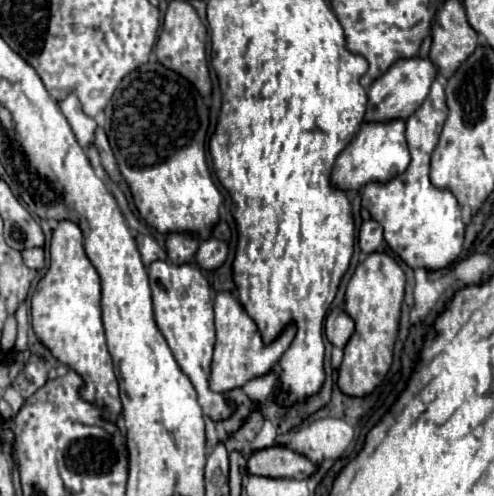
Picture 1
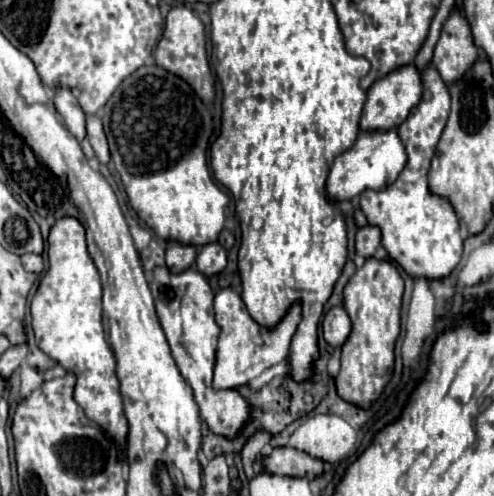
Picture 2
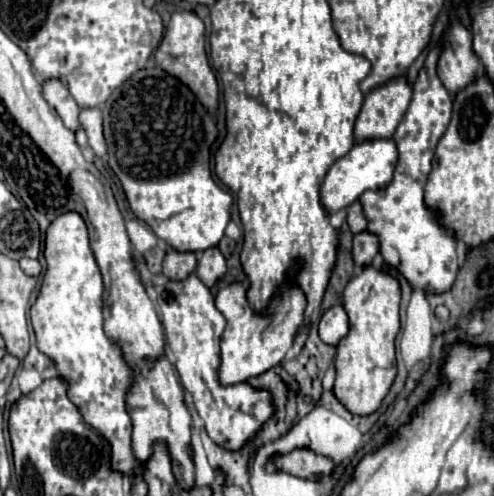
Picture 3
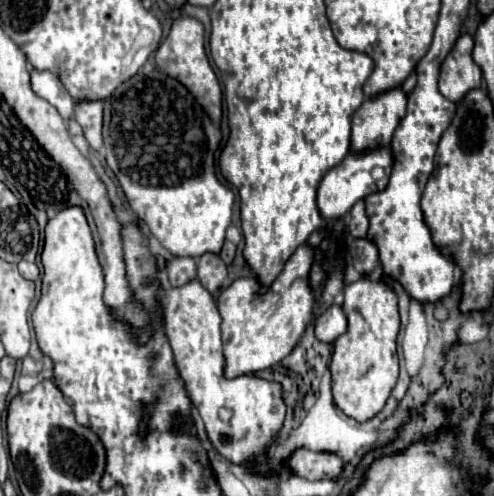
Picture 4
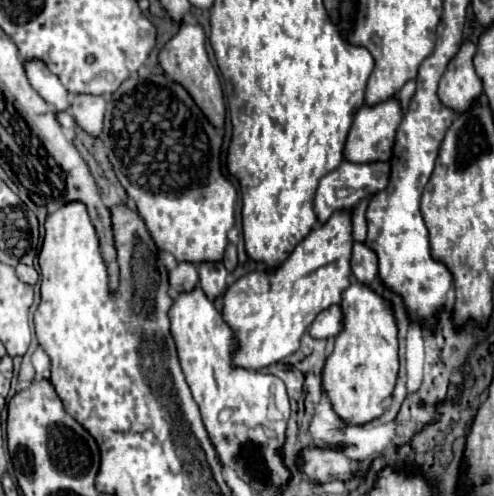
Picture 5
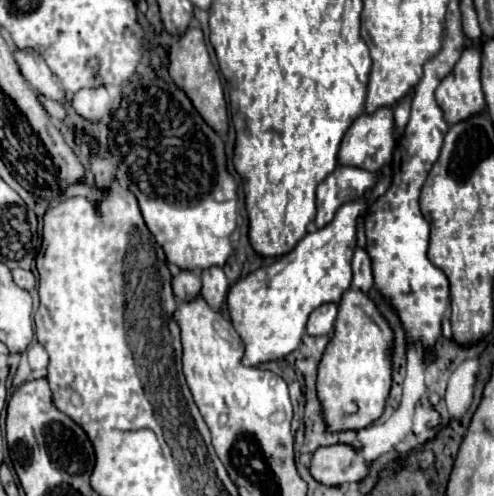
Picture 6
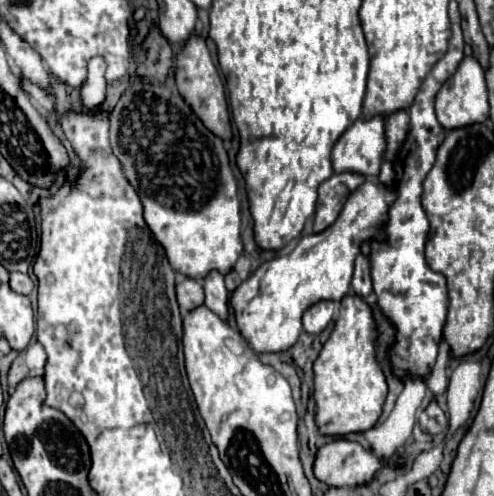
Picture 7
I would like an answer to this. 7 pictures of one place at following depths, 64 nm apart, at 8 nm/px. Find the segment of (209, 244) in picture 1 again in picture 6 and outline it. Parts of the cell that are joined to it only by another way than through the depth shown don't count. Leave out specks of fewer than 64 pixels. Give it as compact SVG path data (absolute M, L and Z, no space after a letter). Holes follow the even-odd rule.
M212 266L202 270L202 296L212 306L212 310L218 310L228 294L228 278L220 266Z

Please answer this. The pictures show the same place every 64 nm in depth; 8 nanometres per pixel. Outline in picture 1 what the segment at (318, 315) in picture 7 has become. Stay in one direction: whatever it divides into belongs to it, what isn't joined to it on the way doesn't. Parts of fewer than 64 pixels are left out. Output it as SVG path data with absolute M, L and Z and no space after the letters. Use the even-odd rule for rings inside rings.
M332 308L326 316L324 330L326 330L326 338L334 346L344 348L352 336L352 332L354 332L354 320L342 308Z

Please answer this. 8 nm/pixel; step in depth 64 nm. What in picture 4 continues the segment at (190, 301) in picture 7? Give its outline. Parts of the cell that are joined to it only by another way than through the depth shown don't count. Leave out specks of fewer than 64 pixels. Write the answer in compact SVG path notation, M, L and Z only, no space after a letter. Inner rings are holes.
M176 256L166 262L166 274L172 286L182 286L196 278L196 260L190 256Z

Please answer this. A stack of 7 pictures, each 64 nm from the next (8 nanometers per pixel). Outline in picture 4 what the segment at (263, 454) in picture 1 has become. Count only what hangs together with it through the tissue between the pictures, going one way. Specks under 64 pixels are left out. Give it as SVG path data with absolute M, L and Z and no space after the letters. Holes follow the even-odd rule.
M306 448L294 450L294 456L288 460L292 472L308 480L334 480L342 472L344 462L328 452L312 452Z

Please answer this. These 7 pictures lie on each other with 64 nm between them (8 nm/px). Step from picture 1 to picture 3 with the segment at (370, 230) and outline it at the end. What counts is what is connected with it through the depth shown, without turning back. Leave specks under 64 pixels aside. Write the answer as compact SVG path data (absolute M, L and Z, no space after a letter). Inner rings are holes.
M364 230L360 234L354 236L354 246L352 246L352 254L354 254L354 262L360 266L368 266L372 262L372 258L378 252L378 236Z

